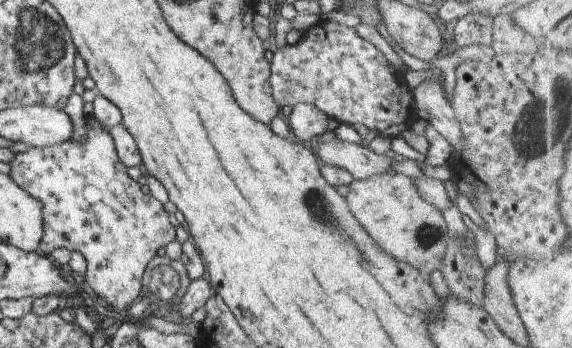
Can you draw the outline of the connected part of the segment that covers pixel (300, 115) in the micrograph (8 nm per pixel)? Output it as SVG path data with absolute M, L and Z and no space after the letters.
M298 103L292 106L290 115L285 119L291 138L299 143L313 143L314 137L326 131L326 117L314 105Z

